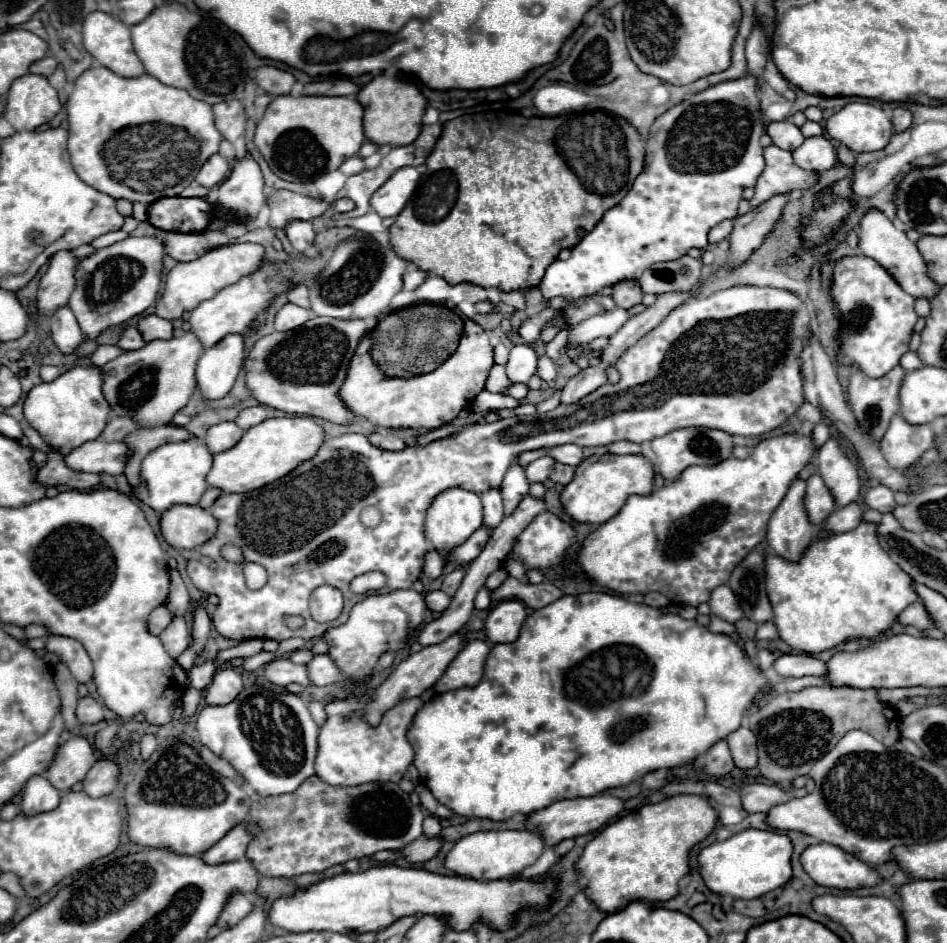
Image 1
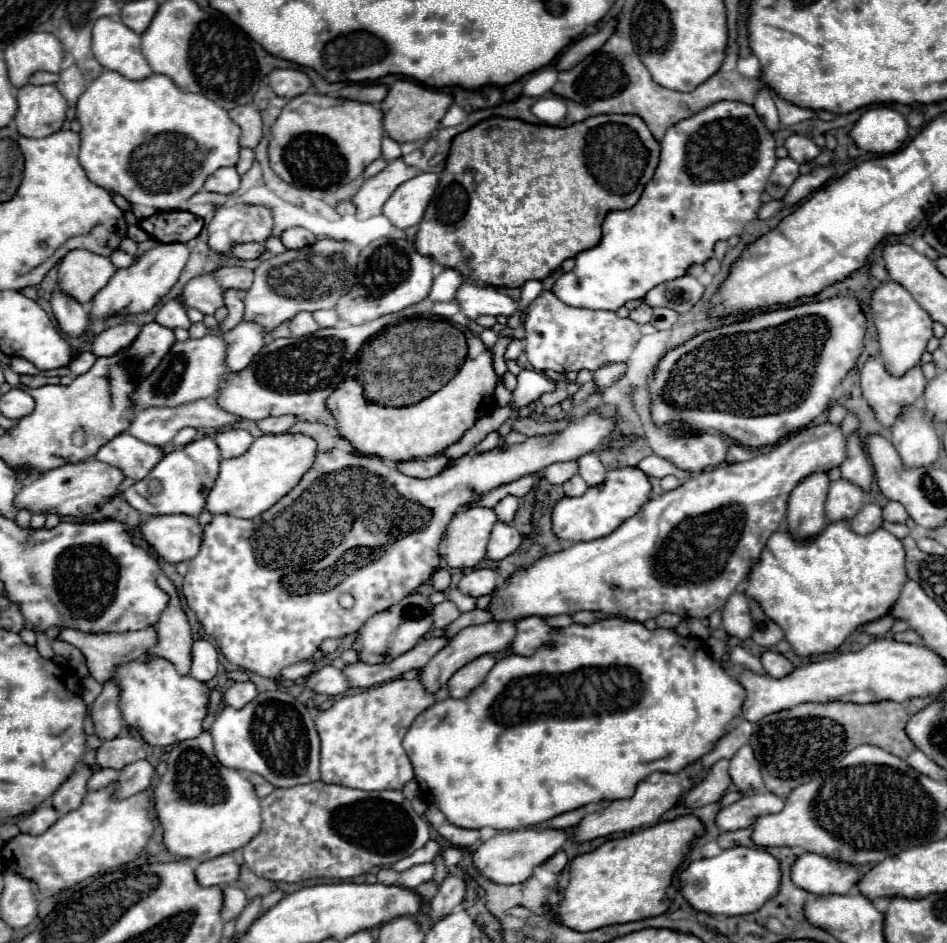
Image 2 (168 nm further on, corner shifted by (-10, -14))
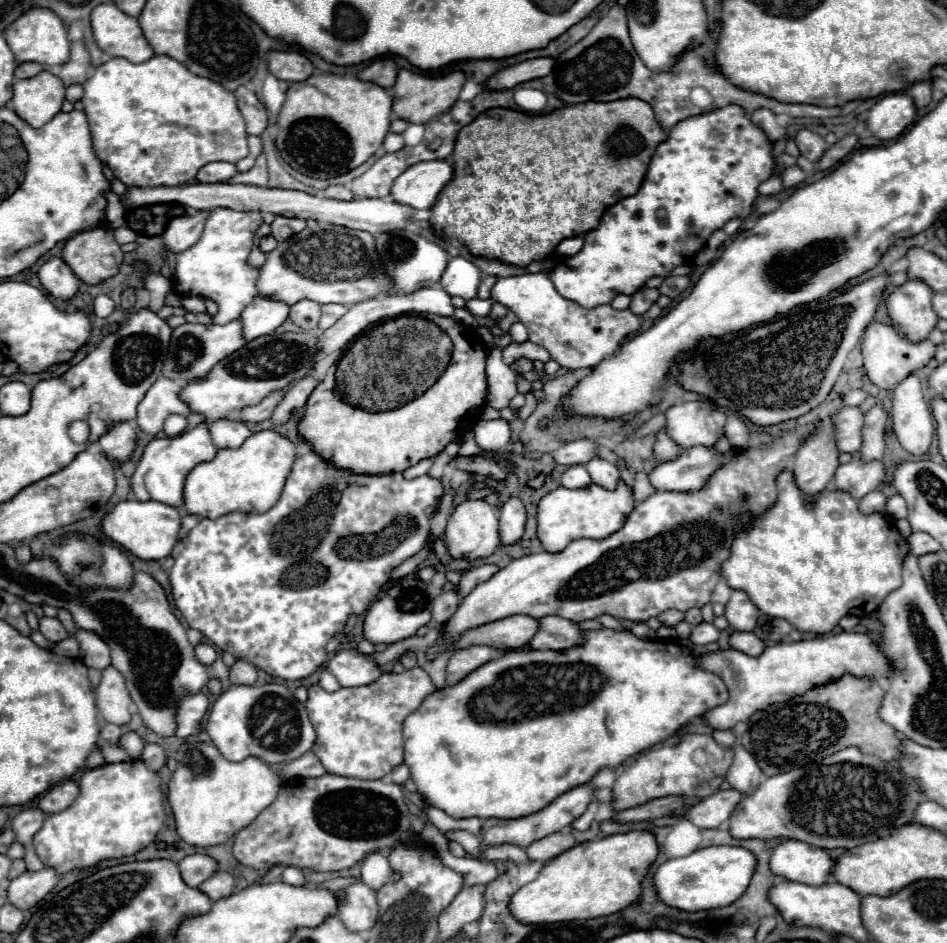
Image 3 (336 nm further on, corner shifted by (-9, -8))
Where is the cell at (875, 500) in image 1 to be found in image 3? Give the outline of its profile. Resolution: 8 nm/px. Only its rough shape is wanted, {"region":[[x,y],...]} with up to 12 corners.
{"region":[[899,494],[887,500],[887,514],[895,520],[907,516],[907,504]]}

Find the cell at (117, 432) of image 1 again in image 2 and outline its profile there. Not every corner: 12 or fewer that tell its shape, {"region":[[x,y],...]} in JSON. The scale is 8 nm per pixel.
{"region":[[212,400],[138,410],[128,434],[166,446],[192,426],[220,430],[240,416]]}

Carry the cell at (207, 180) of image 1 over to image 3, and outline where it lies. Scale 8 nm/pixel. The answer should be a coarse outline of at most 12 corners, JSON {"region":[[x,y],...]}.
{"region":[[209,162],[199,182],[227,182],[237,174],[231,162]]}

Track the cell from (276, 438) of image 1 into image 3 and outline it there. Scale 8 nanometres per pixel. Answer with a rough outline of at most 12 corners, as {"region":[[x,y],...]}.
{"region":[[275,430],[219,450],[185,480],[199,518],[267,512],[297,446]]}

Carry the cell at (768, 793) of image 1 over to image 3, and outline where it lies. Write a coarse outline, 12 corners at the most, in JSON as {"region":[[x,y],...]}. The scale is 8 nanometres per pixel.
{"region":[[719,790],[693,806],[693,824],[719,828],[741,802],[741,792]]}

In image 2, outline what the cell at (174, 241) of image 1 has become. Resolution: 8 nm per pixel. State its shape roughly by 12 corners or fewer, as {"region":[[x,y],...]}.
{"region":[[238,244],[232,254],[242,260],[260,258],[264,244]]}

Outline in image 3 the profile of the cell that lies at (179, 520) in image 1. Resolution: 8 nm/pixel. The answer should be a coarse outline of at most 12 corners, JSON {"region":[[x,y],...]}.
{"region":[[119,502],[103,534],[141,560],[171,556],[181,514],[161,502]]}

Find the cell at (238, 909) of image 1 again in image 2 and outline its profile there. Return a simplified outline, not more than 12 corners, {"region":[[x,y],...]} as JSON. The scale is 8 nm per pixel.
{"region":[[224,886],[224,922],[238,918],[248,904],[240,888]]}

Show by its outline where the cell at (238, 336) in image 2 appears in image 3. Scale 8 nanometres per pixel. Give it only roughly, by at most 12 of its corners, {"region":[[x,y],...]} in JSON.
{"region":[[257,296],[239,316],[247,342],[287,320],[287,304]]}

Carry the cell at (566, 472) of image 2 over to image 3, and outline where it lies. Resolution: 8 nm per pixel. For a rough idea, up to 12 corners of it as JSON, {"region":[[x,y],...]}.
{"region":[[573,440],[553,452],[561,466],[585,464],[595,456],[595,442]]}

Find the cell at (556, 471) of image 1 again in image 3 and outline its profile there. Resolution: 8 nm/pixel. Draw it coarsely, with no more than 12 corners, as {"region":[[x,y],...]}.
{"region":[[571,466],[563,474],[565,488],[585,488],[591,476],[585,466]]}

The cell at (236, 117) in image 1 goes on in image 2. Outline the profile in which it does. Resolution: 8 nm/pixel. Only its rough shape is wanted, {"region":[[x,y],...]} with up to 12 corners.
{"region":[[254,104],[236,106],[230,118],[240,126],[240,146],[256,148],[262,116]]}

